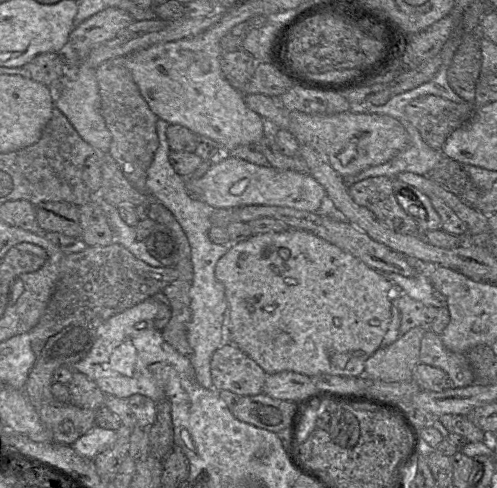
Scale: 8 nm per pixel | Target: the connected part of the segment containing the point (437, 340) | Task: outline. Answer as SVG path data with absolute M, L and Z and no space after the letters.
M430 330L426 331L421 341L419 363L443 370L454 388L464 388L475 383L467 355L448 350L440 336Z

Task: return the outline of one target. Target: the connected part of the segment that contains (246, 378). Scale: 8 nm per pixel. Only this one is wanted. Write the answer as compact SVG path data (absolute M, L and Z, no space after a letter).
M225 342L214 352L210 372L215 390L227 390L241 397L263 393L268 376L255 361L231 342Z

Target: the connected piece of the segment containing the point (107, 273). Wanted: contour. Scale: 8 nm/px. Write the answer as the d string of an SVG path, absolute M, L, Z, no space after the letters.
M116 241L108 246L86 246L80 252L65 254L51 299L37 325L29 332L35 361L23 388L41 422L51 433L54 443L72 445L95 426L96 417L96 410L82 409L72 403L61 403L55 399L51 393L54 372L62 366L72 366L88 354L95 341L96 331L104 321L162 292L177 277L178 271L175 267L149 266Z

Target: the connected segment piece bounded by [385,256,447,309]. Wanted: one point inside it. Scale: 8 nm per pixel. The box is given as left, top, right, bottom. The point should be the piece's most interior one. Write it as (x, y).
(419, 287)

